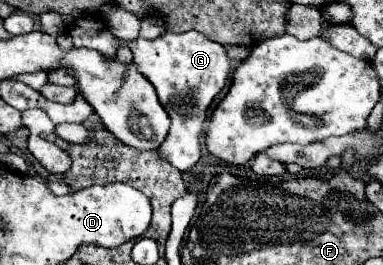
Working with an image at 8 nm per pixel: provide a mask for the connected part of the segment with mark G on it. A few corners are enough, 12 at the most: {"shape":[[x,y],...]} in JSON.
{"shape":[[199,31],[127,45],[171,117],[159,151],[187,173],[233,63]]}

